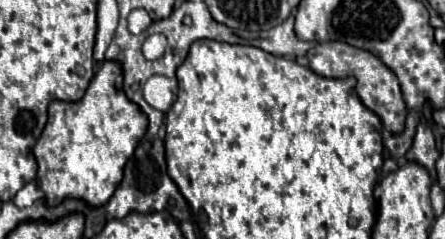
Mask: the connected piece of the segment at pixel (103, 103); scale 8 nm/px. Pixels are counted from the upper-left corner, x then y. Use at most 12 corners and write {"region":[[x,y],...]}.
{"region":[[103,63],[33,147],[49,207],[109,201],[147,131]]}

